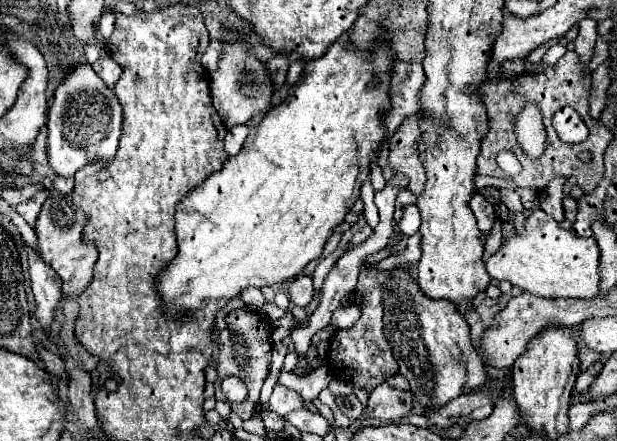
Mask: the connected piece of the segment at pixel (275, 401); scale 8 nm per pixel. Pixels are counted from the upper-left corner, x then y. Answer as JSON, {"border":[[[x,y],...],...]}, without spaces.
{"border":[[[278,384],[274,386],[274,392],[270,396],[270,402],[268,402],[268,410],[274,410],[278,412],[280,416],[292,412],[292,410],[298,410],[298,408],[306,408],[302,396],[294,390],[288,390],[288,388],[278,388]]]}

